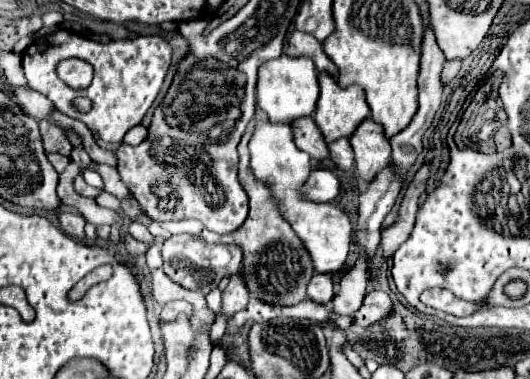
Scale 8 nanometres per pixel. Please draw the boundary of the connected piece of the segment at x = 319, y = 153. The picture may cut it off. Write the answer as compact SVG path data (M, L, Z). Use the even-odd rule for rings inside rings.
M310 116L294 120L290 126L294 132L294 142L300 150L310 154L310 158L314 158L314 160L328 158L328 144Z

